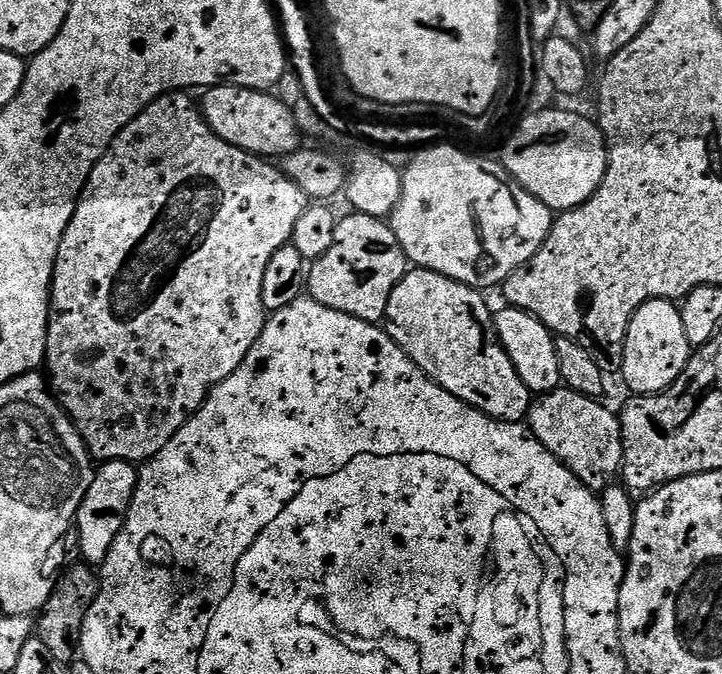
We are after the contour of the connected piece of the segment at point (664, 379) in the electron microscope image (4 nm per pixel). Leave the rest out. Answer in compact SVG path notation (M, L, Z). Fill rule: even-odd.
M651 300L643 304L634 314L626 334L624 347L624 366L622 377L624 384L629 388L629 393L638 396L653 396L655 392L665 392L671 384L682 374L688 365L690 349L686 342L686 330L682 326L682 314L679 307L671 300Z

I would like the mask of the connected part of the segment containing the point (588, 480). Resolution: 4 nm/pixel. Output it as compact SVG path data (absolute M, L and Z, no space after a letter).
M561 386L552 392L537 395L533 399L526 423L538 438L538 442L542 442L542 446L546 446L546 450L554 454L554 458L562 461L572 471L574 478L583 482L590 491L597 494L603 492L621 475L624 455L622 454L620 417L615 411L611 412L604 402L592 400L589 396L583 396Z

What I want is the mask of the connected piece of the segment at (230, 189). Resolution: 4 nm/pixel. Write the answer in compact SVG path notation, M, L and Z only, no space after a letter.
M184 90L168 92L165 96L160 96L150 106L146 106L141 110L138 118L134 118L117 134L112 145L105 150L104 157L94 166L94 170L82 190L80 201L76 203L74 218L70 218L70 222L62 234L62 242L58 246L56 265L52 271L52 294L50 297L50 311L48 313L46 354L44 355L46 369L48 368L46 380L50 385L52 395L56 397L57 404L72 419L72 424L80 431L81 440L88 447L89 456L96 462L103 462L105 460L147 462L151 460L153 456L158 454L158 450L162 450L162 446L166 446L166 442L170 442L170 438L174 438L174 434L188 421L188 417L194 415L204 405L206 398L211 394L213 388L222 383L226 378L230 378L230 374L234 374L234 370L238 370L238 366L242 366L246 354L250 354L254 342L258 342L258 338L264 329L266 313L262 306L262 274L266 274L266 266L270 263L270 258L274 258L274 253L277 250L282 250L282 246L289 244L294 234L294 226L298 223L298 218L302 218L305 208L309 207L310 204L308 197L302 194L302 190L298 190L298 186L294 186L294 182L290 182L290 178L286 178L286 174L281 172L275 163L265 162L259 156L251 156L249 152L243 152L241 148L230 146L230 142L218 138L218 134L214 134L214 130L204 121L203 111L197 105L195 108L192 105L191 98L188 96L191 95Z

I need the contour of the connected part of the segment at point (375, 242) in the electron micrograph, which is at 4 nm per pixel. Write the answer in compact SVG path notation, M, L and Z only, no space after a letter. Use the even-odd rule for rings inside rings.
M361 212L347 215L341 215L337 219L334 240L330 242L330 248L317 260L311 261L306 292L312 299L322 302L322 306L330 306L330 310L362 318L371 324L380 324L384 320L390 294L394 294L394 286L398 286L398 282L402 282L404 275L410 271L410 261L402 250L391 223L370 218Z

